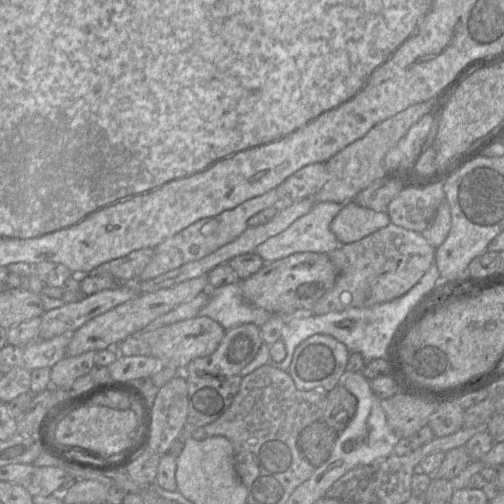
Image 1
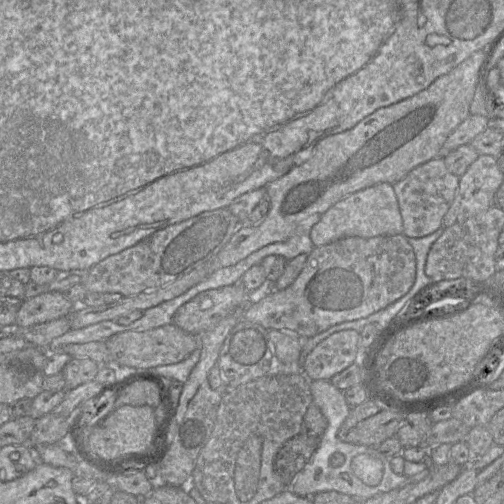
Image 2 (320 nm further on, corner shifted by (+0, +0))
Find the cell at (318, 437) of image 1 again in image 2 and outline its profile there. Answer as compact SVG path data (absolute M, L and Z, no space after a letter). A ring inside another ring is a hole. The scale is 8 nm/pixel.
M299 433L278 450L274 459L274 470L287 488L290 488L295 476L312 458L320 444L320 438Z

